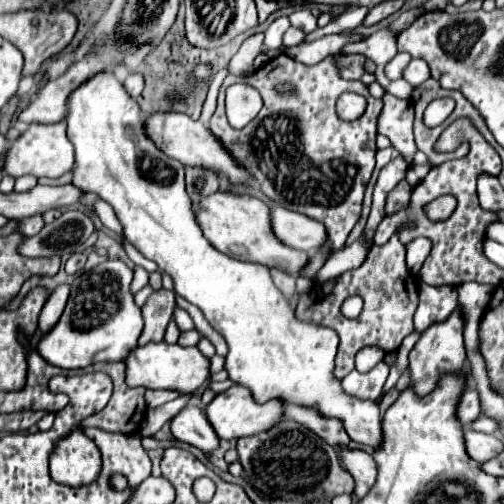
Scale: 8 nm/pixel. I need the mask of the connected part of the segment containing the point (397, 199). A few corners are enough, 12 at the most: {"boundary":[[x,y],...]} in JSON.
{"boundary":[[403,179],[389,193],[386,215],[405,208],[411,186]]}

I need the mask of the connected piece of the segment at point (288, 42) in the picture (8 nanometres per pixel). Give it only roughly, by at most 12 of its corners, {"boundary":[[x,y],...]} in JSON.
{"boundary":[[299,28],[285,32],[285,46],[297,46],[305,40],[305,32]]}

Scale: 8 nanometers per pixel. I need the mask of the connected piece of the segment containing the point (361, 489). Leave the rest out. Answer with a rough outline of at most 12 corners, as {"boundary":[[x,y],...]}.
{"boundary":[[335,448],[363,498],[377,478],[373,456],[363,450]]}

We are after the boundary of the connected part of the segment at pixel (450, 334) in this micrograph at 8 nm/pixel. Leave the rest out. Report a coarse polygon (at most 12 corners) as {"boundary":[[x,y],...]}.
{"boundary":[[457,308],[409,352],[409,388],[423,398],[467,364]]}

